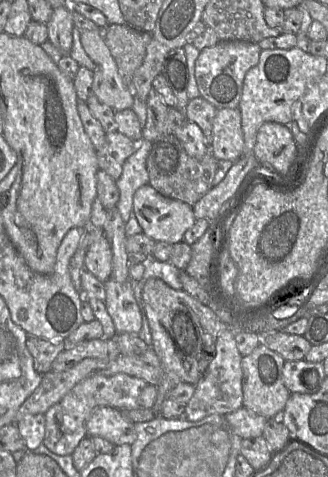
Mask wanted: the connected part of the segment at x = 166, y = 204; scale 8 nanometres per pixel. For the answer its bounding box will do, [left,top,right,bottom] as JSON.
[133,184,196,242]

